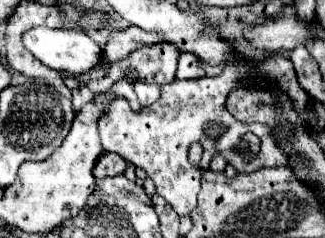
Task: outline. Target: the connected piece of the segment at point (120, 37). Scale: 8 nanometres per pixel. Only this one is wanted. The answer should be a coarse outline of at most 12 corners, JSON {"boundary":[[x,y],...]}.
{"boundary":[[141,27],[113,31],[105,61],[115,63],[139,47],[163,43]]}

